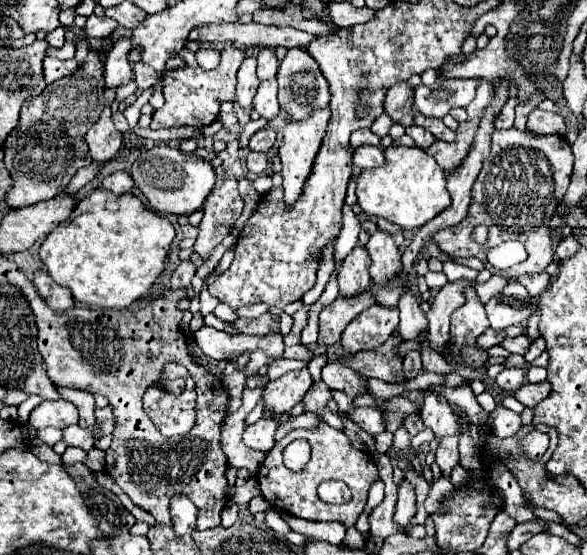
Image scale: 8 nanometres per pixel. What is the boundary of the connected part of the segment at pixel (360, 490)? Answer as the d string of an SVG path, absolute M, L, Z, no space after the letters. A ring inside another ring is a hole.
M322 422L316 430L292 430L286 434L276 446L266 454L260 470L258 470L258 484L262 496L280 512L290 512L292 516L306 518L306 520L340 520L346 526L352 526L360 512L366 506L368 490L378 480L378 468L374 458L362 450L356 450L348 436L342 430L336 430ZM296 438L304 438L312 446L310 462L300 470L292 472L282 464L282 450ZM332 476L352 476L352 500L346 504L326 504L318 498L316 488L322 480L332 480Z

